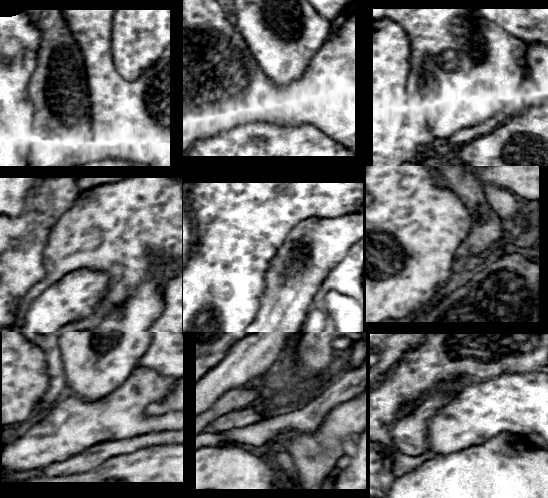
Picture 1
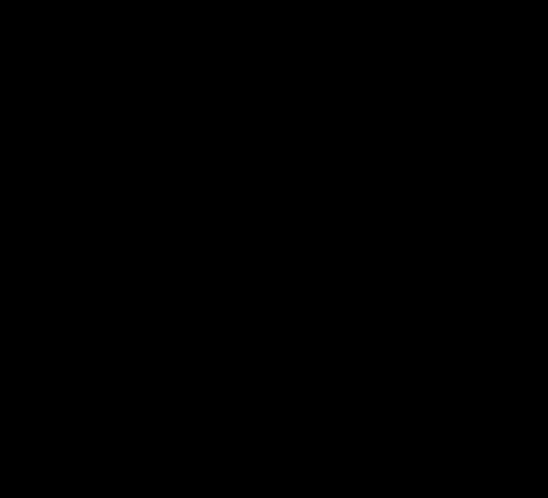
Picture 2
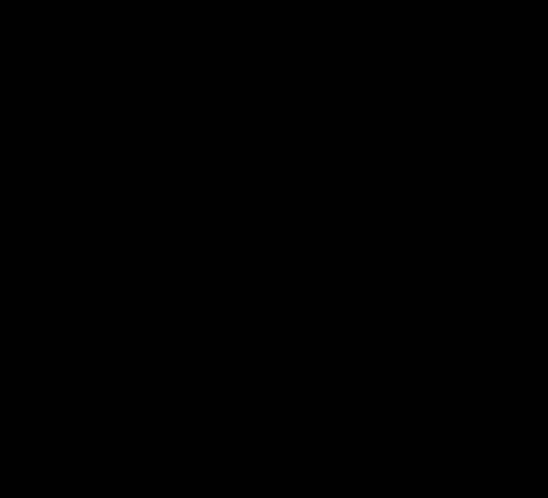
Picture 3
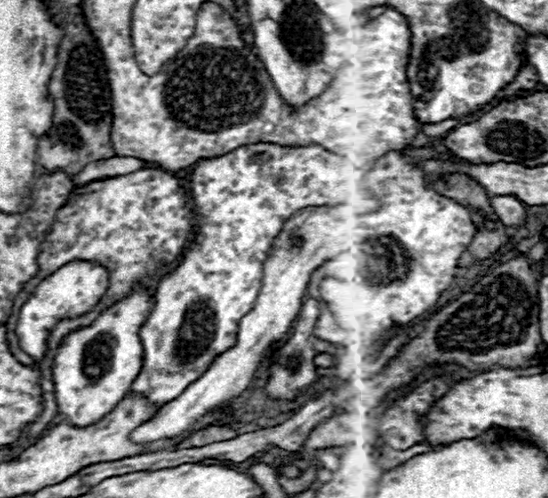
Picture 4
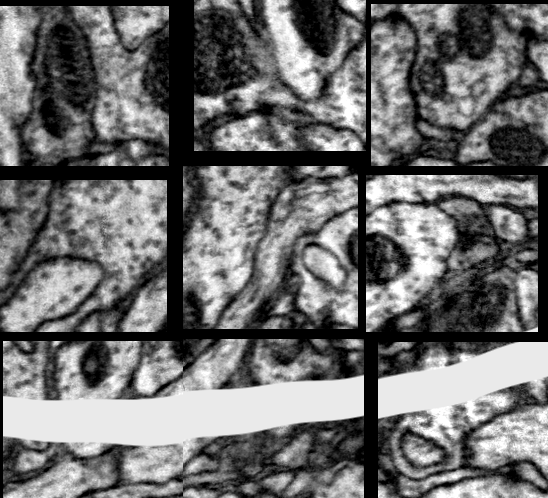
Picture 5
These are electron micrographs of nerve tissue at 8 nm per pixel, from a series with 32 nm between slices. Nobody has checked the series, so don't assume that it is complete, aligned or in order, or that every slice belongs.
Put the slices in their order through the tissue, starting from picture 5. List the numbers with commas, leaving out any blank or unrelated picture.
5, 4, 1

